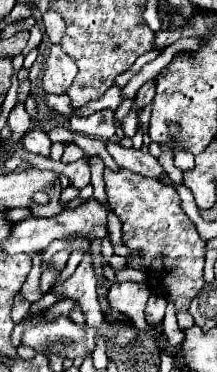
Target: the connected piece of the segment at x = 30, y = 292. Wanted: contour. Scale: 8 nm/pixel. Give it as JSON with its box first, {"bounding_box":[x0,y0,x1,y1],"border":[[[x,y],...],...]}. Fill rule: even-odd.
{"bounding_box":[20,254,44,302],"border":[[[34,254],[32,270],[30,270],[30,274],[28,274],[28,278],[26,278],[26,282],[24,282],[22,290],[20,290],[20,294],[26,300],[30,300],[30,302],[38,302],[42,298],[42,292],[40,292],[40,272],[42,272],[44,264],[42,264],[40,258],[42,258],[40,254]]]}

